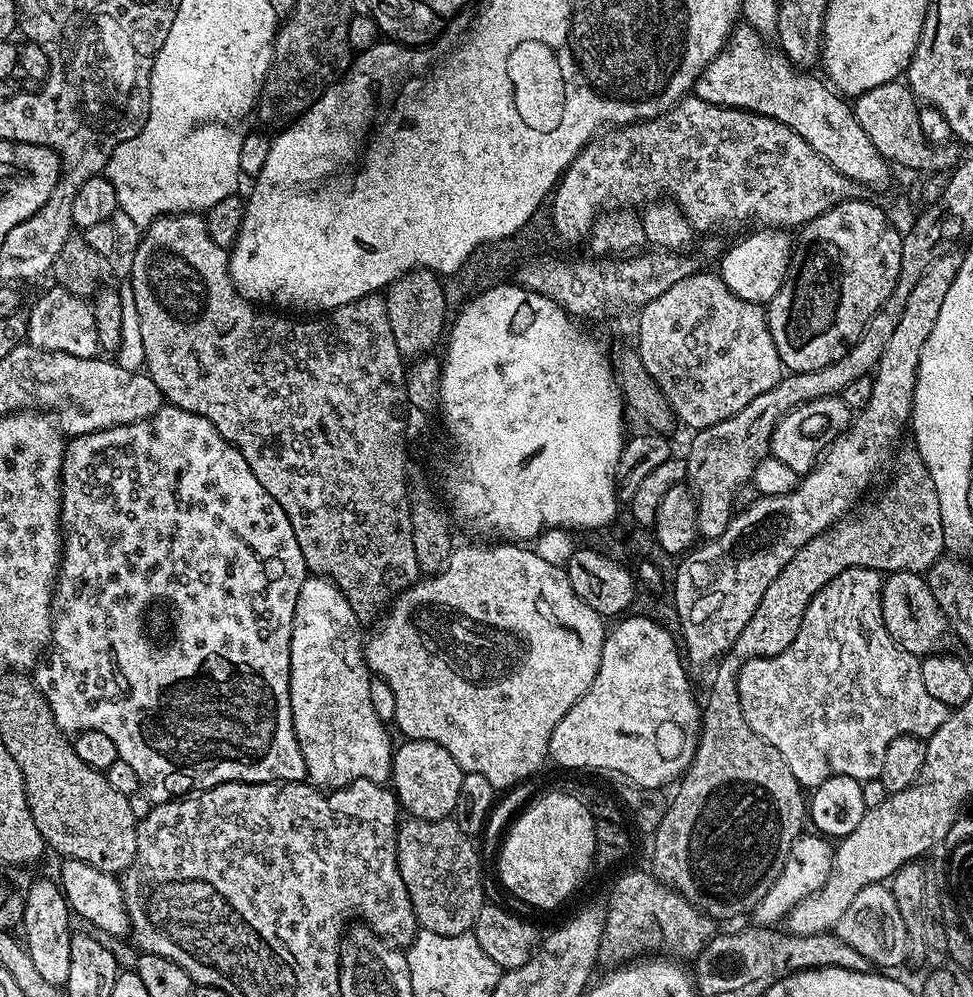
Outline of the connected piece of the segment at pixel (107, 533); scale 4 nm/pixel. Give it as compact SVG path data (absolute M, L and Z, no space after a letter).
M171 406L160 407L145 420L71 437L64 446L60 471L60 530L60 570L52 594L52 639L46 659L35 669L34 683L46 698L61 731L75 734L98 730L106 734L114 742L117 757L127 760L134 774L138 774L142 792L151 805L235 780L244 784L303 781L304 759L292 721L290 638L294 606L306 579L306 569L286 510L266 494L266 486L254 478L254 470L250 470L240 451L222 438L206 418Z

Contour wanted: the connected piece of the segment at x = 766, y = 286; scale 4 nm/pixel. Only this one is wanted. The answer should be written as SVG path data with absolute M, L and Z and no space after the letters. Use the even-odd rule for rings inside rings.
M752 230L745 240L740 240L728 253L718 260L718 274L726 286L746 302L767 306L778 294L782 282L788 276L788 265L792 263L794 240L784 230Z

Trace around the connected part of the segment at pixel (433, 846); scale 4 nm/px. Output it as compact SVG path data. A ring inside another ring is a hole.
M405 819L404 825L399 825L396 834L396 861L402 874L402 882L406 884L408 897L416 915L416 923L425 932L457 936L463 932L472 932L476 927L478 914L484 909L484 884L480 881L480 860L472 849L473 841L464 835L457 826L455 819L447 820L417 820Z

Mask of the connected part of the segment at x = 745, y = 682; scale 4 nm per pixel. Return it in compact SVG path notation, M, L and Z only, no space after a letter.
M851 568L838 574L838 578L831 580L812 599L802 618L802 630L798 630L798 638L786 651L777 656L745 660L740 671L738 694L742 702L742 714L746 718L750 730L754 730L754 734L758 734L766 742L770 742L770 746L774 746L774 750L778 750L778 754L782 754L782 758L786 758L786 766L790 766L790 774L794 774L800 787L805 790L815 790L818 785L826 782L826 778L831 776L849 776L861 782L877 779L882 770L882 762L886 762L886 746L890 746L890 742L894 742L894 738L899 736L927 738L936 733L938 726L942 726L942 722L948 720L949 708L942 702L938 702L938 698L931 696L926 690L926 685L922 682L921 657L907 652L904 648L898 648L882 622L880 591L883 585L881 573L869 568Z

